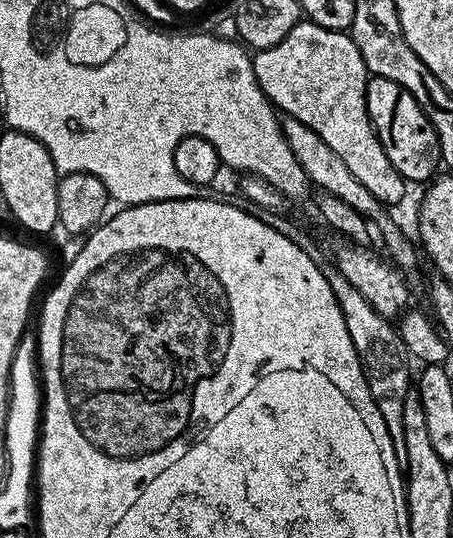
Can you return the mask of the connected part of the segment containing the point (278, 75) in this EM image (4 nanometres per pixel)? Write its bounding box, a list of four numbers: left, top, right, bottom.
[253,19,409,207]

